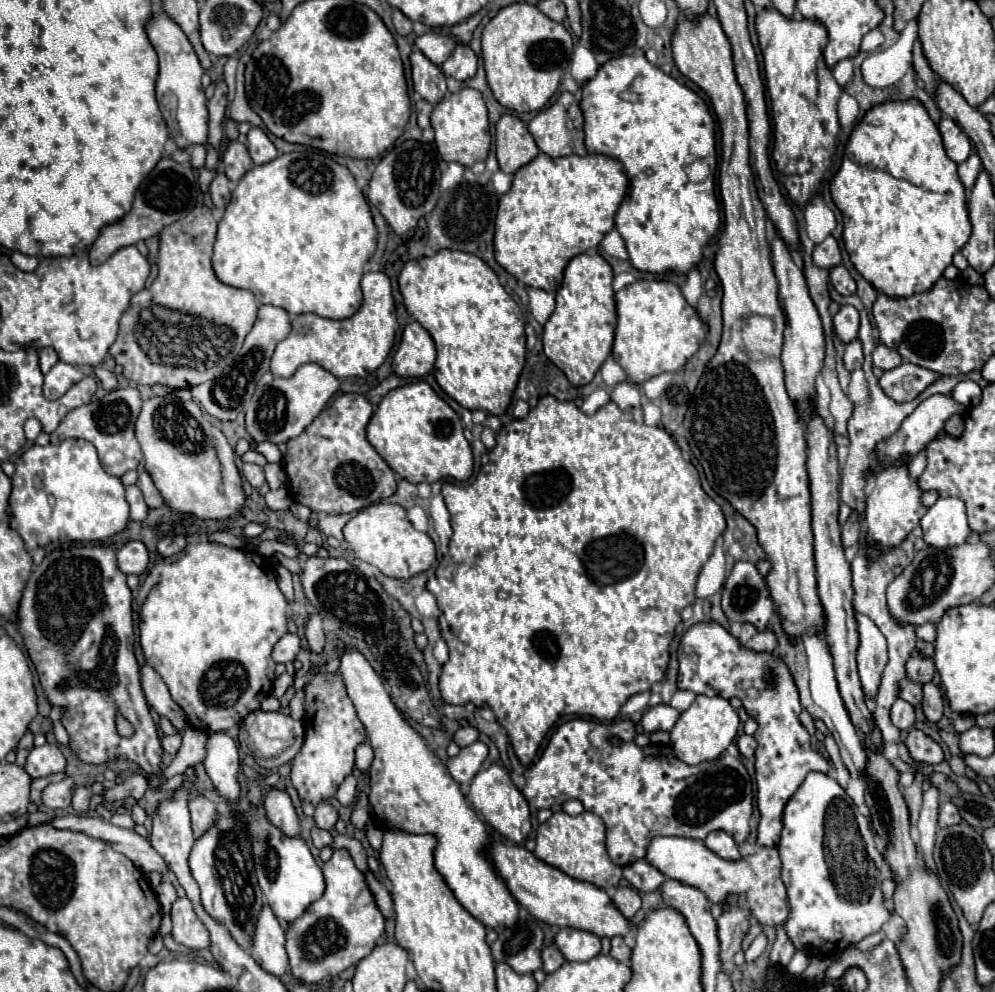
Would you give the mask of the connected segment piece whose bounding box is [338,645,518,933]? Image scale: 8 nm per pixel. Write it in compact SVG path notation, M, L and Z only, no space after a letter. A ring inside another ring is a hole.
M350 645L342 649L338 673L342 675L348 697L352 699L374 749L374 761L368 775L372 787L370 803L378 825L384 821L386 825L394 825L408 833L434 833L438 837L434 851L436 869L462 907L496 933L514 927L518 921L518 903L484 855L488 843L486 823L468 805L458 783L446 773L446 767L438 761L434 751L428 749L424 739L406 723L404 715L392 703L382 679L358 649Z

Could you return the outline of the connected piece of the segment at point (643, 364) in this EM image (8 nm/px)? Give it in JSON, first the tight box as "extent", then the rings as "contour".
{"extent":[612,279,706,385],"contour":[[[640,279],[616,291],[616,313],[618,313],[618,321],[616,321],[612,357],[618,361],[618,365],[622,365],[630,383],[636,385],[664,371],[678,371],[700,349],[700,345],[706,339],[706,321],[702,321],[700,313],[692,305],[688,305],[680,287],[670,281]]]}

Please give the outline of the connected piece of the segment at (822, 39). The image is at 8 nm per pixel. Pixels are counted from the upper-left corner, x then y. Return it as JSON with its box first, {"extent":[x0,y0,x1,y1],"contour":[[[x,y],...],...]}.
{"extent":[756,9,842,205],"contour":[[[764,9],[758,13],[756,31],[762,47],[766,87],[772,103],[772,157],[776,161],[780,181],[784,183],[790,199],[796,205],[806,205],[806,201],[810,201],[810,197],[818,193],[824,173],[830,167],[840,131],[836,107],[842,89],[834,81],[822,55],[828,35],[824,25],[818,21],[792,21],[782,17],[776,9]]]}

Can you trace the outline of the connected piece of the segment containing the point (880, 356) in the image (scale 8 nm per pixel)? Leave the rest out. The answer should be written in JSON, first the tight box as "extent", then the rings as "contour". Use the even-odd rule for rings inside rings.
{"extent":[872,343,902,371],"contour":[[[880,343],[880,345],[876,345],[876,349],[872,353],[872,363],[874,363],[874,367],[886,371],[886,369],[898,367],[902,363],[902,357],[894,349],[888,349],[886,345]]]}

